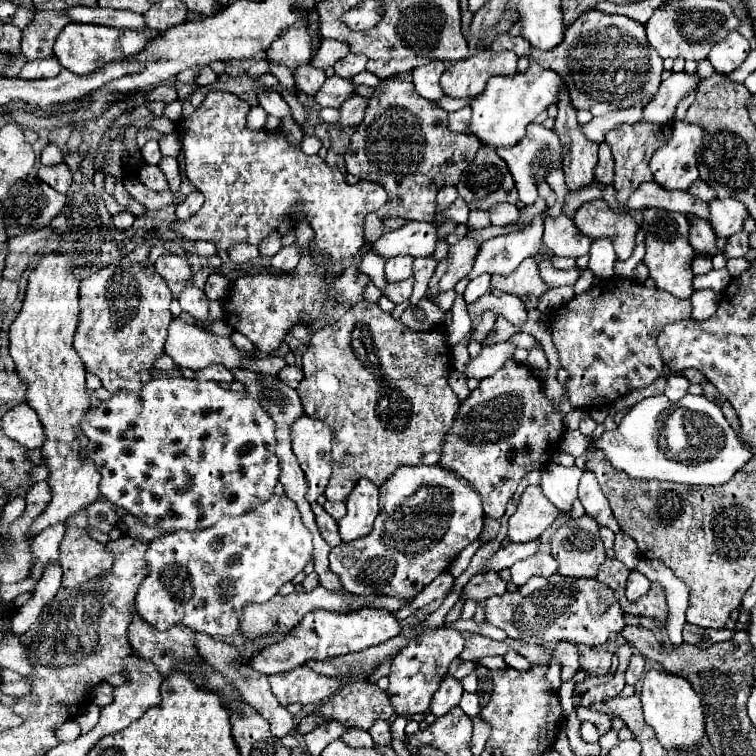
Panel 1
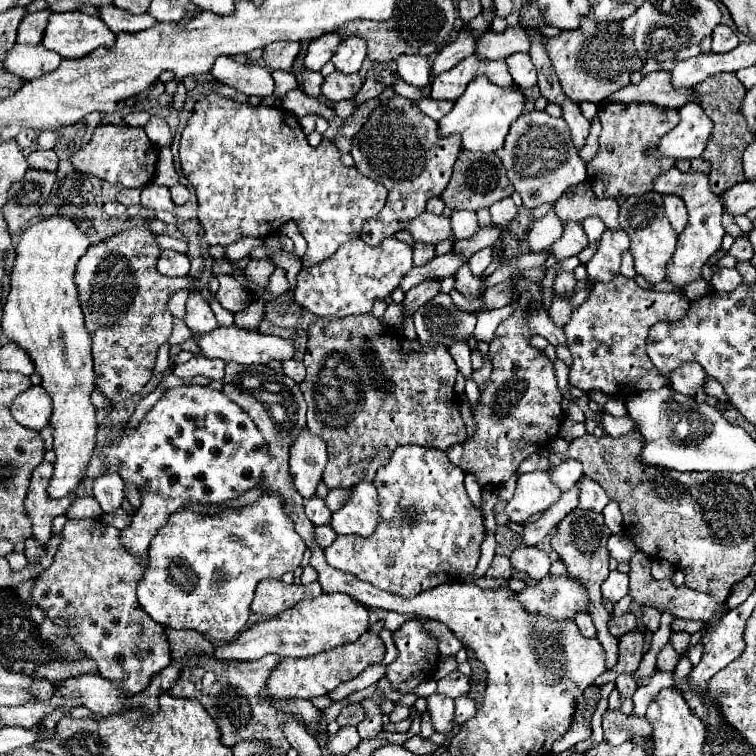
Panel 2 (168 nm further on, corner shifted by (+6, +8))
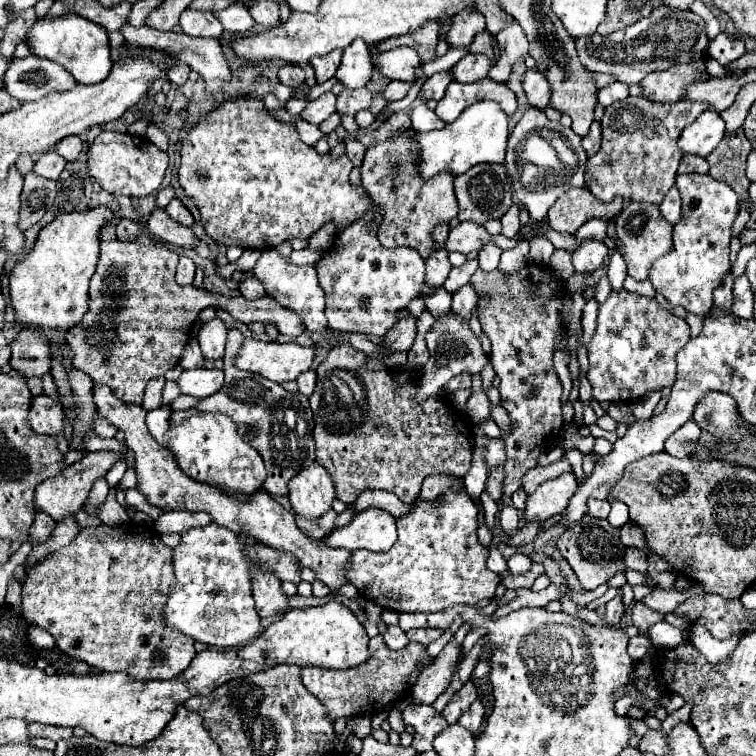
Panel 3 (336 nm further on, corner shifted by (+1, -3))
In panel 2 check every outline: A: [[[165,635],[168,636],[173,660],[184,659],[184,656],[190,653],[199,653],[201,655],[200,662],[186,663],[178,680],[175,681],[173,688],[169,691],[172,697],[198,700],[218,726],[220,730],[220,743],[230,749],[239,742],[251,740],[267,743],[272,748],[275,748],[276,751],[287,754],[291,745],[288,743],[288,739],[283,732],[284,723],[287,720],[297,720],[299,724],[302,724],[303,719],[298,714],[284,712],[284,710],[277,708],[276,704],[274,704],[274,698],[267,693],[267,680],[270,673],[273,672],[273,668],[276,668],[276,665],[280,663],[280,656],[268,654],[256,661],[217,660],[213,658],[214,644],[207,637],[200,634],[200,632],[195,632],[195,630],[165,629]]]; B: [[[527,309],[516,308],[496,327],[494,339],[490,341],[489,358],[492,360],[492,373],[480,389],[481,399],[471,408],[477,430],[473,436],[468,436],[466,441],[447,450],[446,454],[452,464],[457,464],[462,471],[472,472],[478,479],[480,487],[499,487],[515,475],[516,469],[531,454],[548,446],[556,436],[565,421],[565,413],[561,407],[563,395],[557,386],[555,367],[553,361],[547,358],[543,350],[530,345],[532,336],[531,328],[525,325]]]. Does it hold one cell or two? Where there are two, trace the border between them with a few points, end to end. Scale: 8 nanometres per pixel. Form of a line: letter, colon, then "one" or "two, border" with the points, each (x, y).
A: one
B: one

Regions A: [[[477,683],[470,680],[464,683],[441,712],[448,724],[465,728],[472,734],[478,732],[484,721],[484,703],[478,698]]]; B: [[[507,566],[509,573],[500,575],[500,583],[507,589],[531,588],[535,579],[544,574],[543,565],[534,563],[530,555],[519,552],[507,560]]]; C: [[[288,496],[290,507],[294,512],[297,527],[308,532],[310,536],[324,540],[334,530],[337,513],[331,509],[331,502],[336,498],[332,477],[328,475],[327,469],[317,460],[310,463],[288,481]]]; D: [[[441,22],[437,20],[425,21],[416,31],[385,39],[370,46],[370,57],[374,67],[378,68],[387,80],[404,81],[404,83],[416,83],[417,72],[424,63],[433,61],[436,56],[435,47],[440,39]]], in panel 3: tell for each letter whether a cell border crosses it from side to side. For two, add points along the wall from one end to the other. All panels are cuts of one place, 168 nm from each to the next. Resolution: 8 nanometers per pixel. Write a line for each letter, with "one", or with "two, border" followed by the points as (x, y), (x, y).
A: two, border (478, 698), (456, 720), (457, 725)
B: two, border (534, 563), (524, 573), (509, 572)
C: two, border (330, 509), (316, 517), (294, 514)
D: two, border (376, 46), (376, 49), (382, 52), (401, 45), (410, 46), (422, 63)

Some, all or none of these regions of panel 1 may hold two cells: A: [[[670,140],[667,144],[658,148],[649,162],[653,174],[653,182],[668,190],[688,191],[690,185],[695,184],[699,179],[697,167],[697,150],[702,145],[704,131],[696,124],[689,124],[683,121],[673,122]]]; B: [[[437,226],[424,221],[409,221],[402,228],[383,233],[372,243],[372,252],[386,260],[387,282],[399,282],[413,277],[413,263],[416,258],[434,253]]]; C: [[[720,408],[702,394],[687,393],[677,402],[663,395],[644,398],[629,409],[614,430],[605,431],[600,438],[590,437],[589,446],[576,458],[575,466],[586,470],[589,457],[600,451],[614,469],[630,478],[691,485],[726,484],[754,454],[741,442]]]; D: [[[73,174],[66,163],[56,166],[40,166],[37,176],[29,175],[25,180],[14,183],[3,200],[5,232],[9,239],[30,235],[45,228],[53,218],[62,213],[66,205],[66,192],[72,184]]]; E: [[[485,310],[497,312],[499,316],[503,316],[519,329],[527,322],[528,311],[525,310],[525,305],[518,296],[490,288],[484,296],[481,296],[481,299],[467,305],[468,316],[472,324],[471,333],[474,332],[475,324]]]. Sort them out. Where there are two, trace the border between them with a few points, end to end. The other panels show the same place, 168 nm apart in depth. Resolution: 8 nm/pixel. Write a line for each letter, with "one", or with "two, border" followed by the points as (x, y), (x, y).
A: one
B: two, border (415, 258), (405, 254), (396, 255), (386, 261)
C: one
D: two, border (36, 177), (40, 177), (64, 195)
E: one

